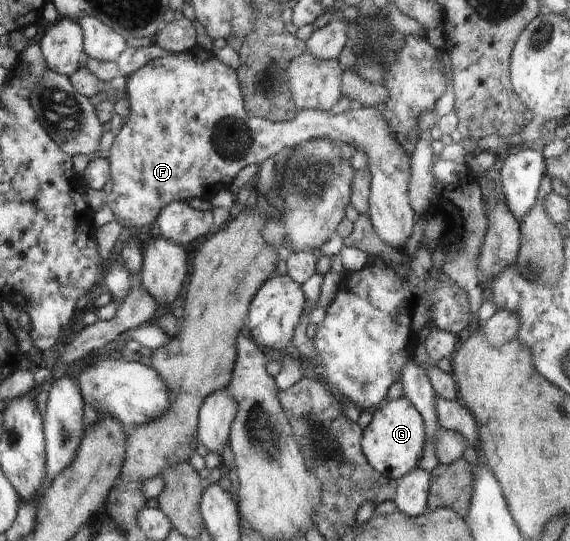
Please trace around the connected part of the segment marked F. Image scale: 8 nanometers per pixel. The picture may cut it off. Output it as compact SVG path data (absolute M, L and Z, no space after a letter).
M197 44L193 46L192 50L187 50L187 52L175 52L175 54L165 54L161 58L155 58L152 62L145 64L142 68L139 68L130 77L126 78L123 82L123 87L127 93L129 99L129 116L124 120L122 128L117 133L115 140L110 148L110 150L105 154L106 159L109 162L110 168L110 178L113 182L112 189L109 194L105 190L93 190L85 189L83 194L83 200L87 204L88 208L91 208L94 212L98 213L101 208L105 207L105 204L109 206L112 210L115 218L120 217L126 226L133 226L135 229L151 229L156 223L157 216L159 212L174 201L186 201L189 198L200 198L211 202L211 200L224 188L228 188L234 182L234 179L240 176L240 171L245 168L248 164L261 164L263 160L271 158L271 156L276 157L278 154L285 153L287 150L293 149L295 146L307 142L311 138L329 138L329 140L339 140L339 142L345 142L345 144L351 144L355 146L357 150L361 150L367 155L367 170L371 174L370 182L370 194L369 194L369 211L368 215L371 220L371 224L375 230L375 234L379 236L379 240L384 242L386 245L392 246L398 251L402 252L405 244L411 238L413 232L413 226L415 222L415 212L409 204L409 196L407 196L407 190L409 190L409 176L411 176L411 170L409 170L409 158L410 154L405 152L405 148L399 144L399 140L393 136L387 120L383 118L383 114L373 107L362 107L351 108L341 114L334 114L331 111L322 112L319 110L306 109L296 112L295 118L293 120L287 120L287 122L270 122L265 118L258 118L255 116L250 116L247 114L244 108L244 102L242 100L241 84L239 83L239 78L235 69L222 64L217 58L211 54L211 50L203 48Z

